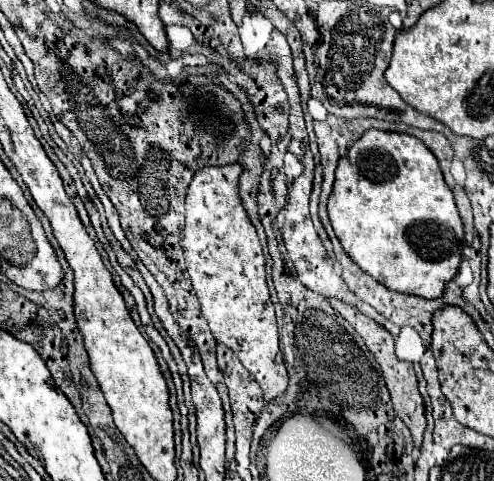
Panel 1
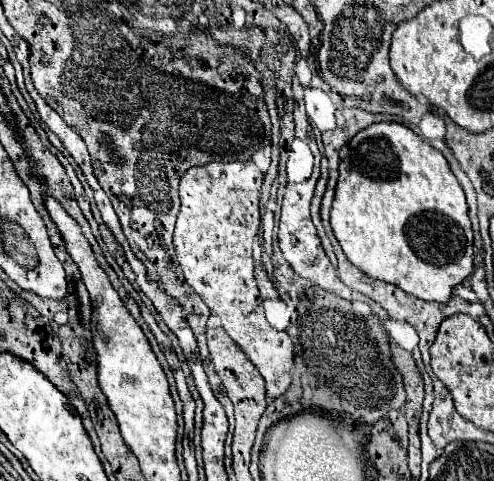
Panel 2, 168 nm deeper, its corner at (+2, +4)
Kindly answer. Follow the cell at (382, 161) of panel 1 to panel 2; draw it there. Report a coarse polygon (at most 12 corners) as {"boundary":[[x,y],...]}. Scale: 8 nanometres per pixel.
{"boundary":[[410,127],[358,131],[332,231],[352,265],[446,303],[464,191]]}

